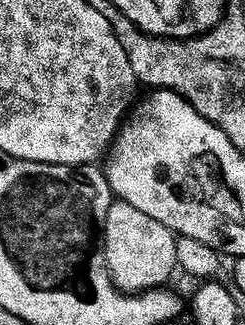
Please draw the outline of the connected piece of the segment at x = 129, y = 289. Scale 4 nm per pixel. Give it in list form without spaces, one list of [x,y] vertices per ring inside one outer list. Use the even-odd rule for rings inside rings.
[[[117,199],[105,216],[103,256],[114,285],[122,293],[140,295],[170,284],[169,276],[177,269],[177,237],[151,215],[143,215],[131,203]]]

